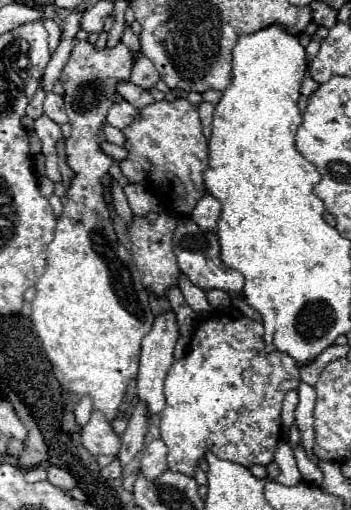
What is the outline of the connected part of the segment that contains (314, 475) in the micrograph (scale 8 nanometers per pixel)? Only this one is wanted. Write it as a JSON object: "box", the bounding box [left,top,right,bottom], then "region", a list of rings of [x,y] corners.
{"box":[293,443,323,485],"region":[[[299,443],[297,447],[293,447],[293,455],[295,455],[295,459],[297,459],[297,467],[299,467],[301,475],[303,475],[303,481],[309,483],[309,485],[321,485],[321,483],[323,483],[323,473],[321,473],[321,469],[307,457],[307,453],[305,453],[305,449],[303,449],[301,443]]]}

